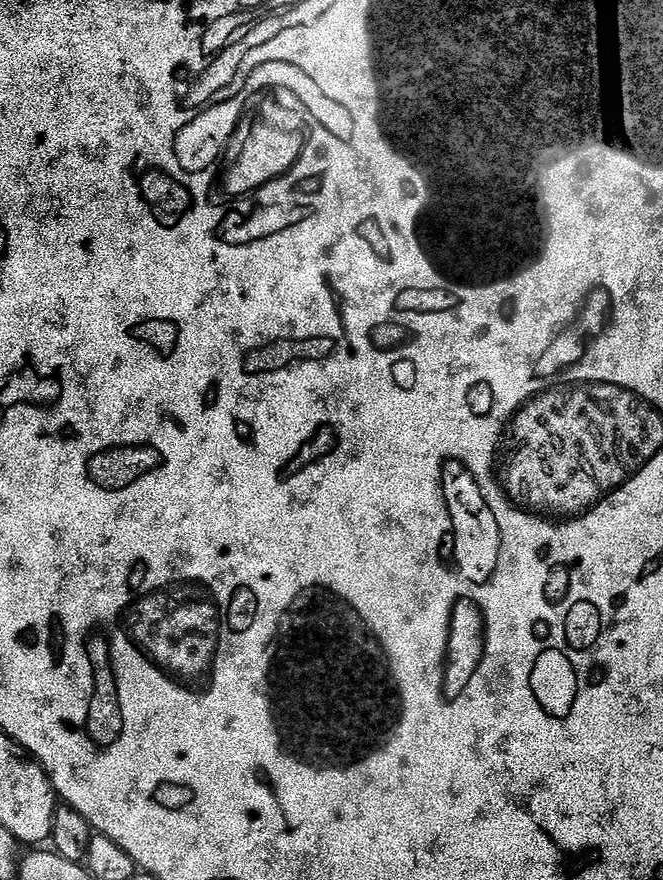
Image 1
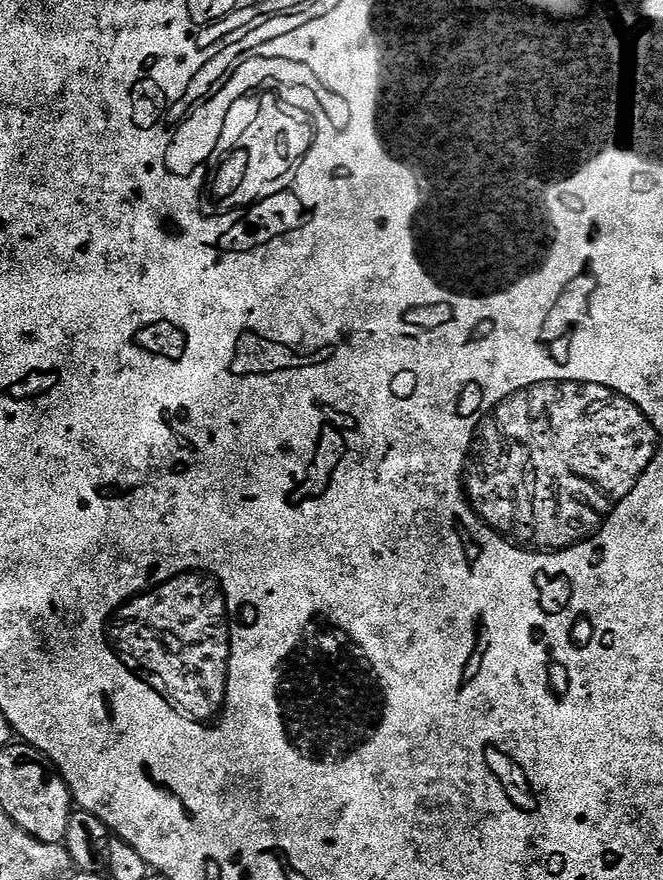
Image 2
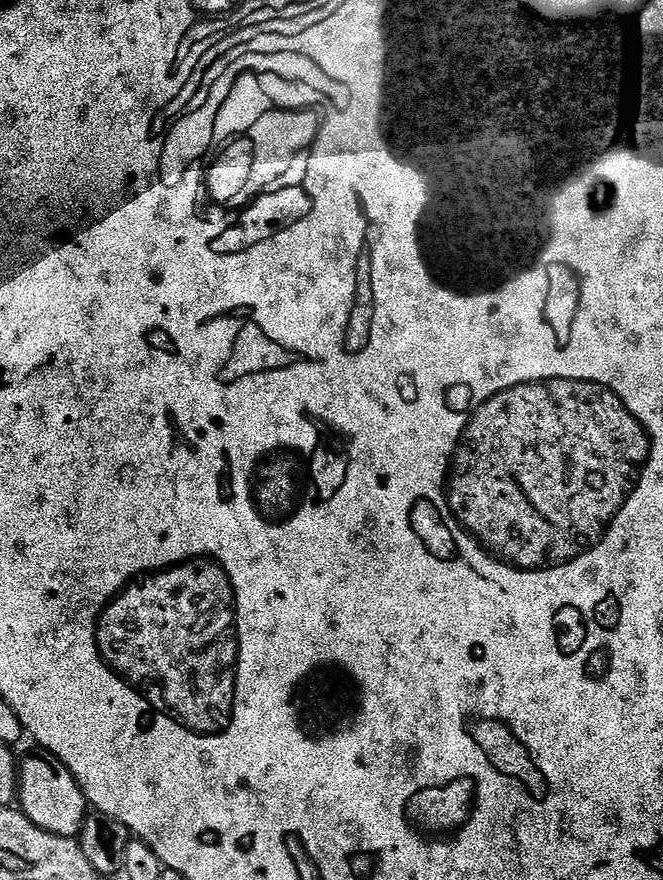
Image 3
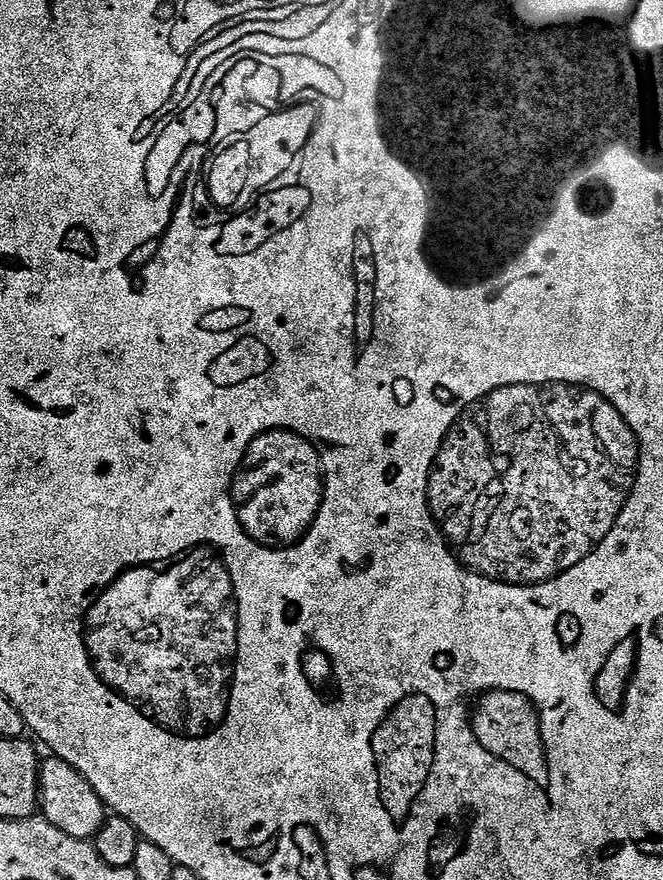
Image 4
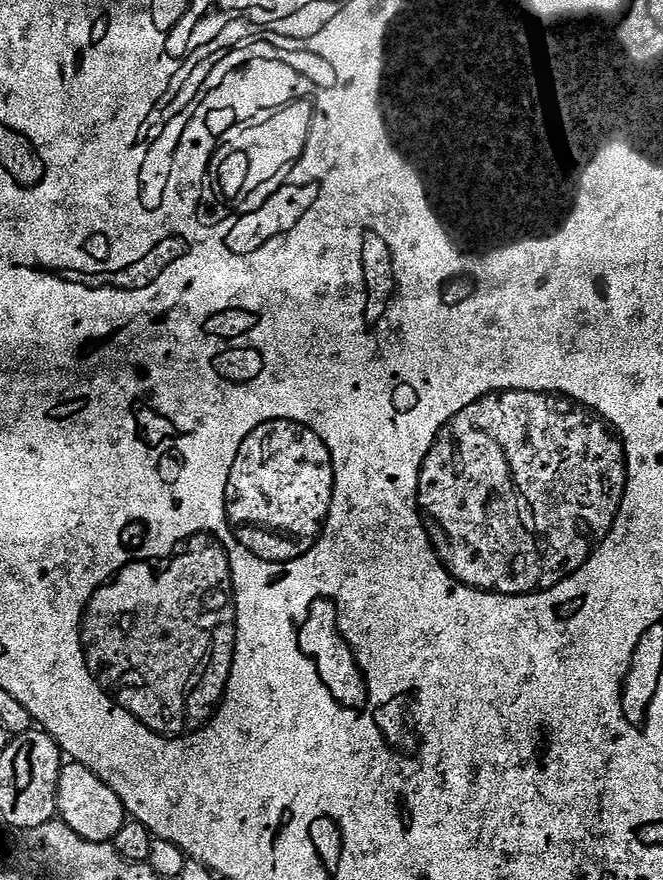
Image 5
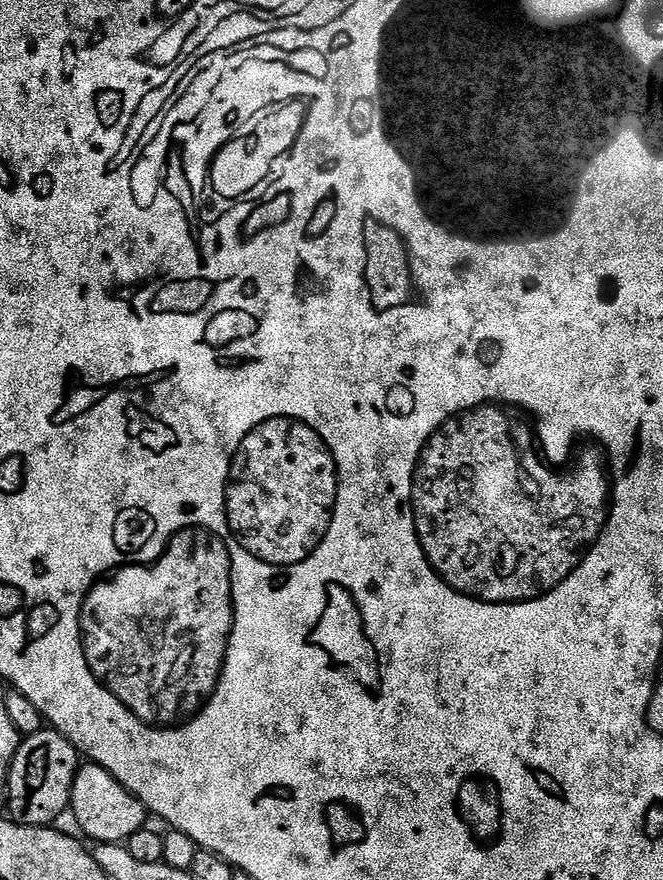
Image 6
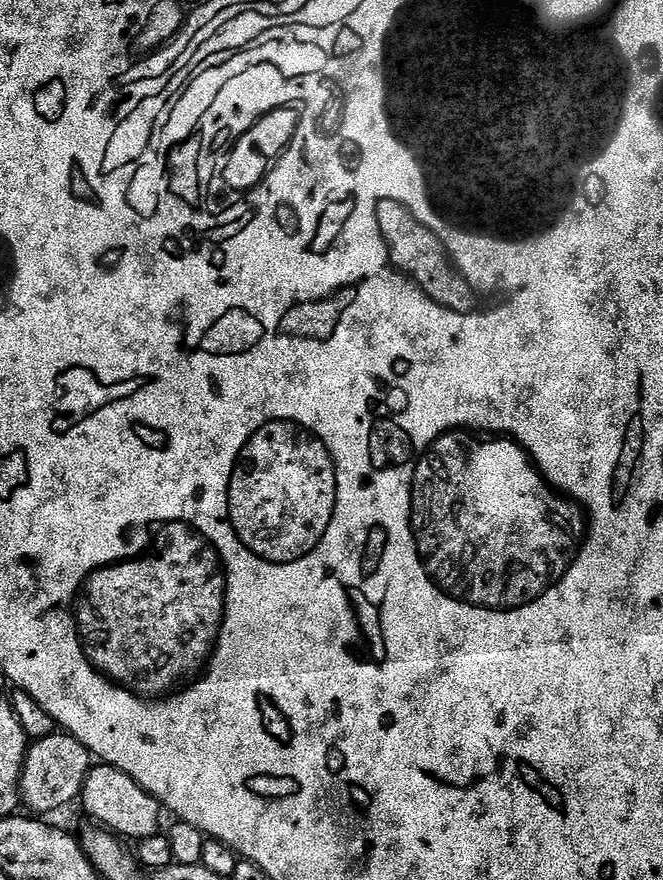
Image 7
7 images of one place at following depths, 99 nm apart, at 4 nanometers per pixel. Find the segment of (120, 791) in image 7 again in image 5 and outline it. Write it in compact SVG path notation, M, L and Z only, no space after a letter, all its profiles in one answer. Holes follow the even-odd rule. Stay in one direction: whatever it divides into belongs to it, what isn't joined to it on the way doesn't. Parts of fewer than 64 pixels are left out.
M68 762L60 769L60 781L56 791L56 811L59 819L63 820L74 834L78 834L81 840L106 844L115 841L118 830L126 823L124 804L110 790L98 774L91 772L84 764Z

